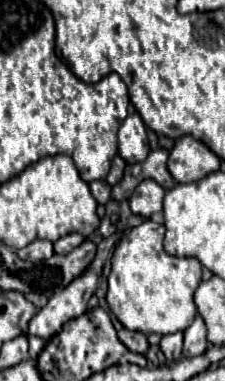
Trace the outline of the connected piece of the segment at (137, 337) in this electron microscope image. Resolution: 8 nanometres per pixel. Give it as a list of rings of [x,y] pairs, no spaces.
[[[120,329],[120,331],[118,331],[118,339],[120,339],[132,353],[146,353],[146,351],[148,351],[148,341],[146,341],[146,335],[144,335],[144,333]]]

